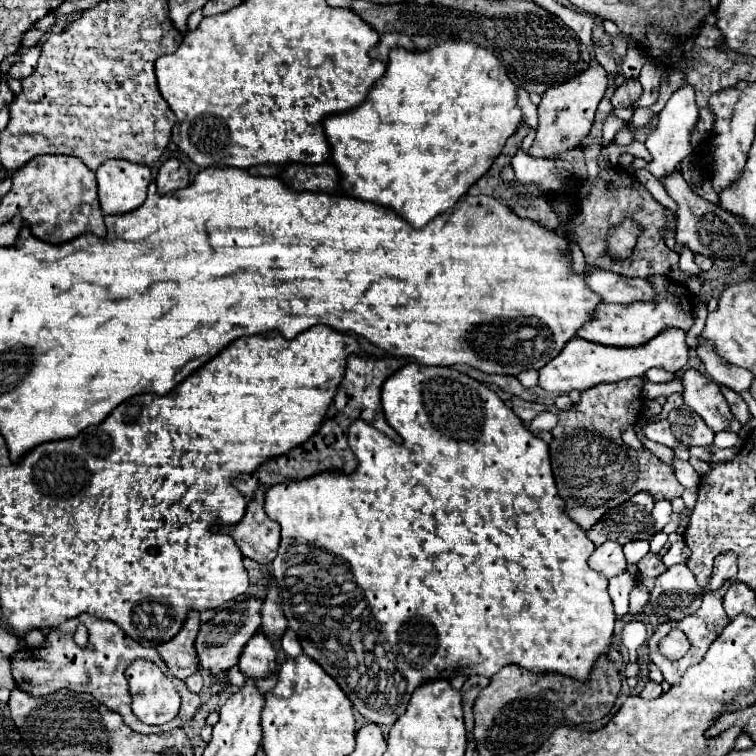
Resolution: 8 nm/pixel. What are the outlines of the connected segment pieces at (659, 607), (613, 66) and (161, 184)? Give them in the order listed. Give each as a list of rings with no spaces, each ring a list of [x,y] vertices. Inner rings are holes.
[[[687,564],[671,566],[657,576],[649,604],[655,614],[665,614],[671,620],[681,620],[701,606],[701,588]]]
[[[595,46],[595,52],[597,52],[597,62],[599,62],[609,74],[617,74],[617,62],[615,62],[611,56],[607,56],[599,46]]]
[[[171,156],[169,160],[165,160],[157,172],[155,184],[157,184],[159,194],[167,194],[167,192],[185,188],[189,184],[189,170],[185,162],[179,160],[177,156]]]

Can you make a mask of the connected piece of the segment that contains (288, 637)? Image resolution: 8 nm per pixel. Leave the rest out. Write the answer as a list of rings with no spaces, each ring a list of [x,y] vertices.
[[[287,628],[285,634],[281,636],[281,646],[283,646],[283,650],[285,650],[287,656],[299,656],[299,654],[303,654],[301,644],[297,640],[297,634],[291,628]]]

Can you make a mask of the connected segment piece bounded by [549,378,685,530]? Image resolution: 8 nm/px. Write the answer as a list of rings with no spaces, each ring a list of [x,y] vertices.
[[[629,378],[613,384],[597,384],[585,392],[581,392],[581,400],[571,410],[555,410],[559,422],[553,428],[553,442],[551,446],[551,464],[555,474],[555,484],[559,490],[559,496],[565,500],[565,512],[569,518],[573,518],[575,524],[579,524],[583,530],[593,528],[603,514],[609,510],[611,504],[629,500],[633,494],[645,490],[653,494],[655,500],[661,498],[677,498],[683,494],[683,486],[677,482],[675,472],[669,464],[661,462],[653,452],[649,450],[633,450],[623,444],[621,434],[625,428],[637,422],[643,410],[643,378]]]

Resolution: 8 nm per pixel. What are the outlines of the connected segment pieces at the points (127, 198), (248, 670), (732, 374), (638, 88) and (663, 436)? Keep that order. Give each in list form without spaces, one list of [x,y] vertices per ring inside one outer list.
[[[107,160],[97,168],[103,214],[125,214],[145,202],[151,170],[127,160]]]
[[[259,630],[243,648],[239,656],[239,668],[249,678],[265,678],[275,670],[275,658],[277,654],[269,636],[263,630]]]
[[[701,342],[699,348],[697,348],[697,356],[701,358],[701,362],[705,364],[705,370],[711,374],[713,382],[721,384],[721,386],[727,386],[735,392],[747,392],[751,388],[751,382],[753,382],[753,374],[745,368],[739,368],[739,366],[733,366],[729,362],[725,362],[723,358],[719,358],[711,344],[707,342]]]
[[[625,80],[613,94],[611,102],[615,108],[635,108],[635,102],[641,98],[643,86],[639,80]]]
[[[667,420],[651,422],[651,424],[645,428],[645,436],[647,436],[649,440],[659,442],[659,444],[665,444],[665,446],[669,446],[669,448],[675,448],[675,446],[679,444],[679,440],[673,436]]]

